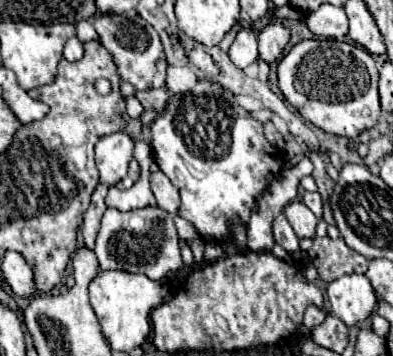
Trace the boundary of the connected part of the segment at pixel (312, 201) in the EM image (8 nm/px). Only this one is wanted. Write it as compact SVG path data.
M305 192L303 202L307 204L307 208L309 208L317 218L323 216L323 202L321 202L321 194L319 194L319 192Z

